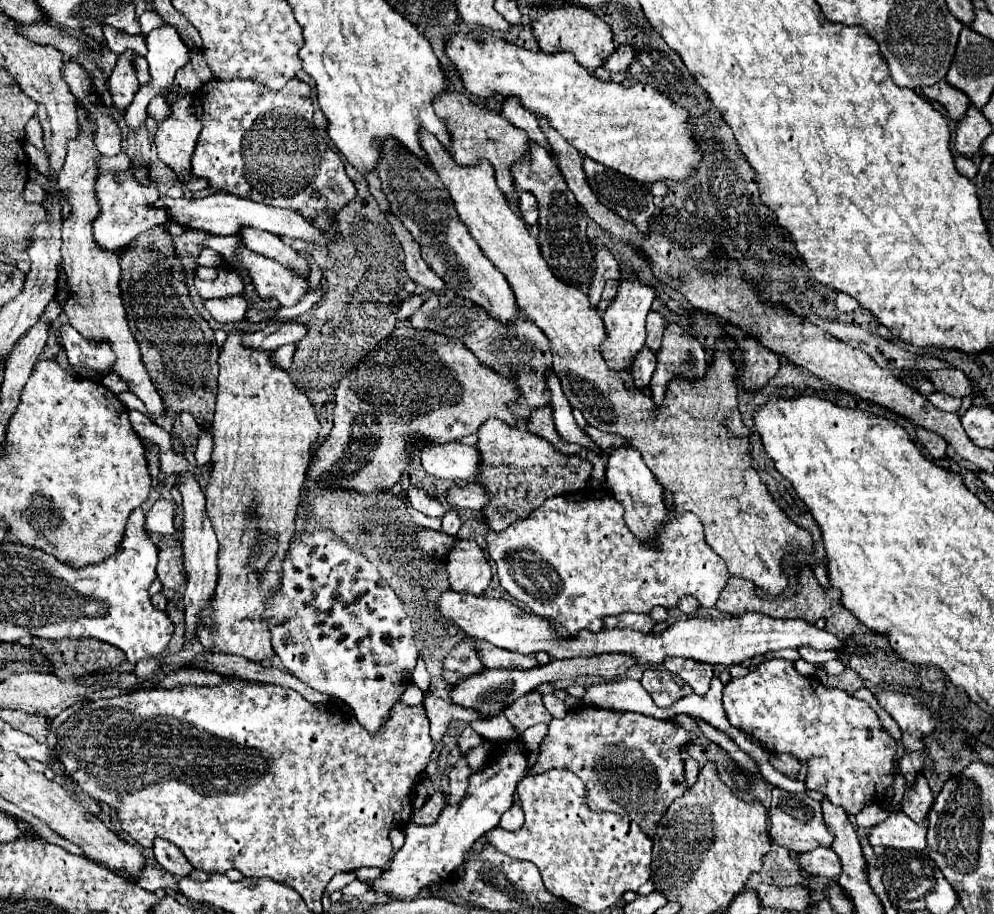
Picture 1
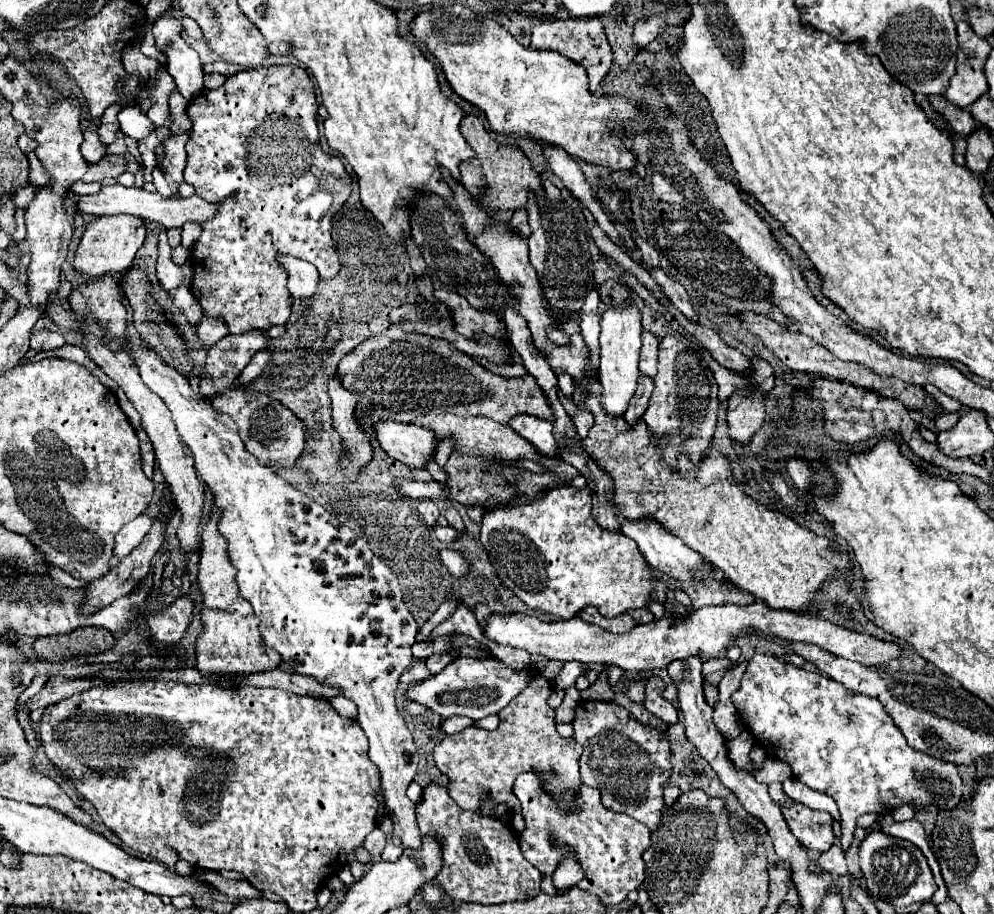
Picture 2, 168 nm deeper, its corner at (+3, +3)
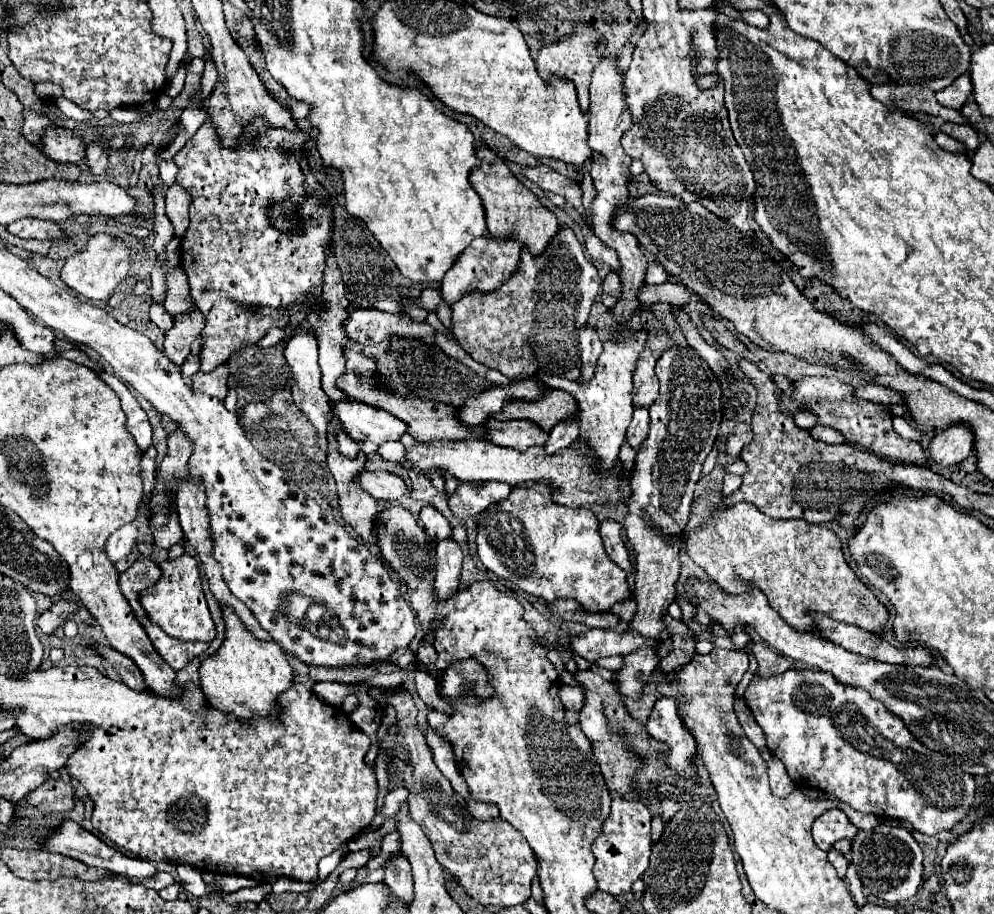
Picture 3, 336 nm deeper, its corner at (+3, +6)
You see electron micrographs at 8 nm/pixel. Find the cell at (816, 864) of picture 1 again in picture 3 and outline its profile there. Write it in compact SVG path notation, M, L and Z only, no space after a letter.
M830 849L828 851L828 861L836 867L836 871L838 871L838 877L844 877L846 875L846 867L848 867L848 861L846 861L846 857L840 853L840 851L836 851L836 849Z

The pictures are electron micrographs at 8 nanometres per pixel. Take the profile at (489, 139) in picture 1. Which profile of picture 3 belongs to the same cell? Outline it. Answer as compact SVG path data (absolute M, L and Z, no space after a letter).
M480 143L476 147L476 155L480 159L480 165L476 169L472 169L470 173L470 185L478 191L484 211L486 211L486 225L492 237L498 239L518 239L520 243L524 243L534 255L542 253L548 245L548 241L556 235L558 231L558 219L556 215L546 209L538 197L524 187L508 169L508 165L486 145Z

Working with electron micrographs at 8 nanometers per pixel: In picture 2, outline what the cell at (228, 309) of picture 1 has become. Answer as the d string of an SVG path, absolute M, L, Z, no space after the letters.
M204 316L196 334L198 334L198 340L200 340L200 348L210 348L220 338L224 338L228 334L228 328L224 328L224 324L220 324L220 320L208 320Z

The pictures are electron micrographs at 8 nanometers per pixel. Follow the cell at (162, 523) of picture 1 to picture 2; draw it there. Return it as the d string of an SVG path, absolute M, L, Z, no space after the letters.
M140 514L140 516L134 518L132 522L124 524L124 526L120 528L120 532L116 534L114 556L120 558L120 560L122 560L124 556L128 556L128 554L142 542L142 538L146 536L148 528L152 526L152 520L154 520L154 518L150 518L150 516L146 516L146 514Z

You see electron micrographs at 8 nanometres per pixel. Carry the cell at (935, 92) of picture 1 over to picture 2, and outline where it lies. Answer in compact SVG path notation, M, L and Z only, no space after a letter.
M930 96L928 100L932 108L946 120L948 130L956 132L958 136L970 136L974 132L974 118L966 110L954 108L954 104L946 102L942 96Z

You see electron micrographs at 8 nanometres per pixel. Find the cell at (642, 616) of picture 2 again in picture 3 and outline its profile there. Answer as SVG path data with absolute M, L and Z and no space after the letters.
M634 599L622 601L622 603L614 605L610 611L612 611L612 613L616 613L622 621L626 621L626 623L628 623L628 621L632 619L632 615L636 615L636 601L634 601Z

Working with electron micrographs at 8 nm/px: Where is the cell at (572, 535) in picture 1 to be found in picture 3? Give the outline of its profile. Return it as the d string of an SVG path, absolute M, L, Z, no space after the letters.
M534 483L526 489L514 487L504 501L492 503L478 517L476 525L478 525L476 537L478 555L480 561L486 565L486 569L494 571L508 583L514 579L522 591L546 603L558 599L576 599L588 611L610 611L612 605L630 599L630 589L626 585L626 571L616 567L614 561L608 557L598 533L594 513L582 507L570 509L564 505L556 505L552 501L552 485L548 487L544 483Z

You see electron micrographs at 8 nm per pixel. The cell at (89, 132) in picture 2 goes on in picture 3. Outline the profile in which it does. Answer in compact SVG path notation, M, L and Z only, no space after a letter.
M48 127L42 133L46 157L60 163L80 163L86 159L86 145L80 133L64 127Z

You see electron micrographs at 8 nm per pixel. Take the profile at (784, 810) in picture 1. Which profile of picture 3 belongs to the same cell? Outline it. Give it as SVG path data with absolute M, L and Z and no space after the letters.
M828 809L816 821L812 823L812 837L814 843L828 851L834 841L838 839L852 839L858 833L858 829L848 821L846 813L842 809Z

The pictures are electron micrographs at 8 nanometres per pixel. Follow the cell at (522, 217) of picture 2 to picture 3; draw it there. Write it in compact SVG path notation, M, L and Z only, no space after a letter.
M490 235L474 239L464 249L460 259L452 265L452 269L448 269L448 273L444 275L444 279L442 279L442 299L448 305L452 305L454 301L458 301L468 291L486 293L486 291L498 289L504 281L508 281L508 277L512 277L512 273L516 273L518 263L520 263L520 251L522 251L520 241L496 241Z

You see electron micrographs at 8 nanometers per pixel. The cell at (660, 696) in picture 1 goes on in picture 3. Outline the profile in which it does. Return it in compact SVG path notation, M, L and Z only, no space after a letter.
M660 697L656 701L646 729L654 739L668 743L668 765L680 777L692 779L696 773L688 765L696 755L696 739L684 729L684 723L676 715L676 701L672 701L672 697Z

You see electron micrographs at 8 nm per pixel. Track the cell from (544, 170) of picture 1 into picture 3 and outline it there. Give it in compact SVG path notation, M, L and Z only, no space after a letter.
M560 227L556 237L548 243L544 253L532 255L522 249L518 271L492 293L468 293L452 305L452 333L460 347L472 359L498 369L506 377L530 377L540 367L550 375L566 379L580 379L580 345L578 329L588 321L590 307L600 291L600 277L596 267L586 259L586 253L570 227Z

